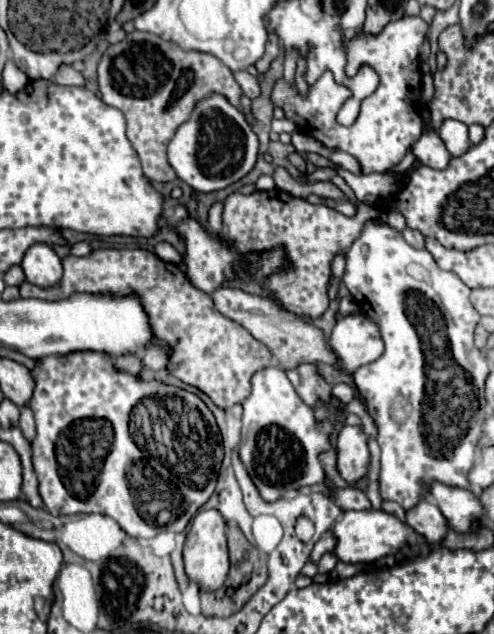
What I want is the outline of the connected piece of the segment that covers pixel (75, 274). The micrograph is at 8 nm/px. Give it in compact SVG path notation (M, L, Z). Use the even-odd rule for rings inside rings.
M96 248L88 256L62 258L62 266L64 274L56 286L40 288L36 284L24 282L20 286L20 296L52 300L74 294L76 290L94 294L140 294L156 340L164 340L172 346L170 372L182 382L200 388L220 408L230 408L242 402L252 390L252 374L272 364L272 354L262 342L258 342L240 324L224 318L212 306L212 300L206 292L188 284L186 274L176 264L164 262L148 250Z

